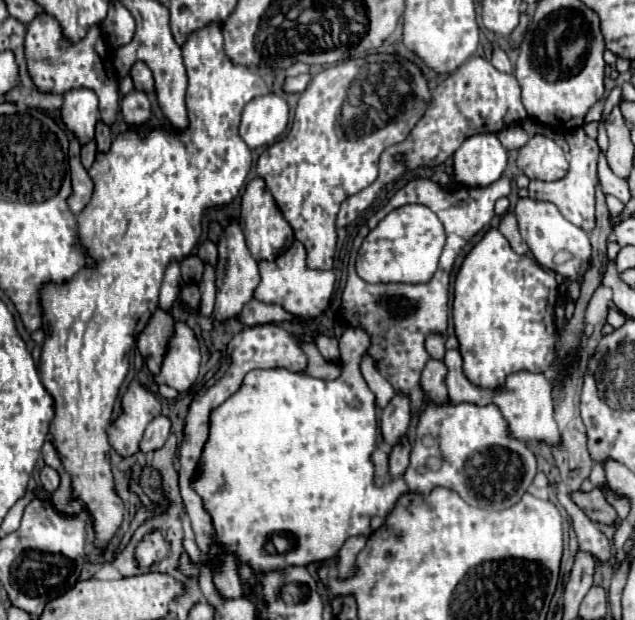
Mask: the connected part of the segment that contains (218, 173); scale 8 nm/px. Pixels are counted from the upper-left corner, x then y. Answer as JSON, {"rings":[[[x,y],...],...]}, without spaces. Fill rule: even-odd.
{"rings":[[[209,24],[207,28],[201,28],[193,34],[187,36],[185,44],[181,46],[183,48],[183,60],[185,60],[185,68],[187,68],[187,76],[189,76],[189,86],[187,86],[187,114],[189,114],[189,126],[185,130],[175,130],[171,128],[171,134],[163,128],[151,128],[147,130],[147,136],[141,132],[123,132],[115,138],[113,146],[109,152],[99,152],[93,166],[89,168],[89,176],[93,178],[95,182],[95,192],[93,192],[93,198],[91,202],[87,204],[87,208],[79,214],[79,240],[81,244],[87,248],[87,252],[97,260],[97,266],[93,270],[83,270],[79,272],[69,284],[63,284],[63,286],[53,286],[53,284],[47,284],[41,288],[41,306],[43,306],[43,328],[47,332],[47,340],[43,344],[43,352],[41,352],[41,380],[43,380],[43,386],[47,388],[47,392],[53,396],[55,400],[55,418],[51,422],[51,434],[53,434],[53,444],[59,452],[59,458],[65,466],[65,470],[69,472],[71,476],[71,482],[73,482],[73,494],[85,502],[85,508],[91,512],[93,516],[93,526],[95,526],[95,534],[97,534],[97,546],[103,548],[111,536],[117,532],[121,520],[123,520],[123,502],[121,498],[115,494],[113,490],[113,474],[111,474],[111,466],[109,466],[109,442],[107,442],[107,426],[111,422],[111,412],[113,412],[113,404],[119,396],[119,388],[121,384],[125,382],[127,378],[127,372],[129,372],[129,360],[127,354],[131,352],[131,348],[135,346],[135,340],[139,336],[139,332],[147,326],[151,314],[157,310],[157,302],[159,302],[159,288],[161,288],[161,282],[163,282],[163,276],[165,276],[165,270],[171,262],[181,262],[185,260],[193,250],[195,246],[199,246],[199,240],[201,240],[201,220],[203,220],[203,214],[209,210],[209,208],[215,208],[215,206],[225,206],[225,204],[231,204],[239,190],[245,186],[245,180],[247,180],[247,174],[253,166],[253,154],[249,150],[249,146],[241,140],[237,128],[239,128],[239,120],[241,120],[241,110],[243,106],[255,98],[255,96],[263,96],[267,94],[267,86],[263,82],[263,78],[255,72],[251,72],[251,68],[247,66],[241,66],[241,64],[233,64],[229,60],[229,56],[225,54],[223,50],[223,34],[221,34],[221,26],[219,24]]]}

